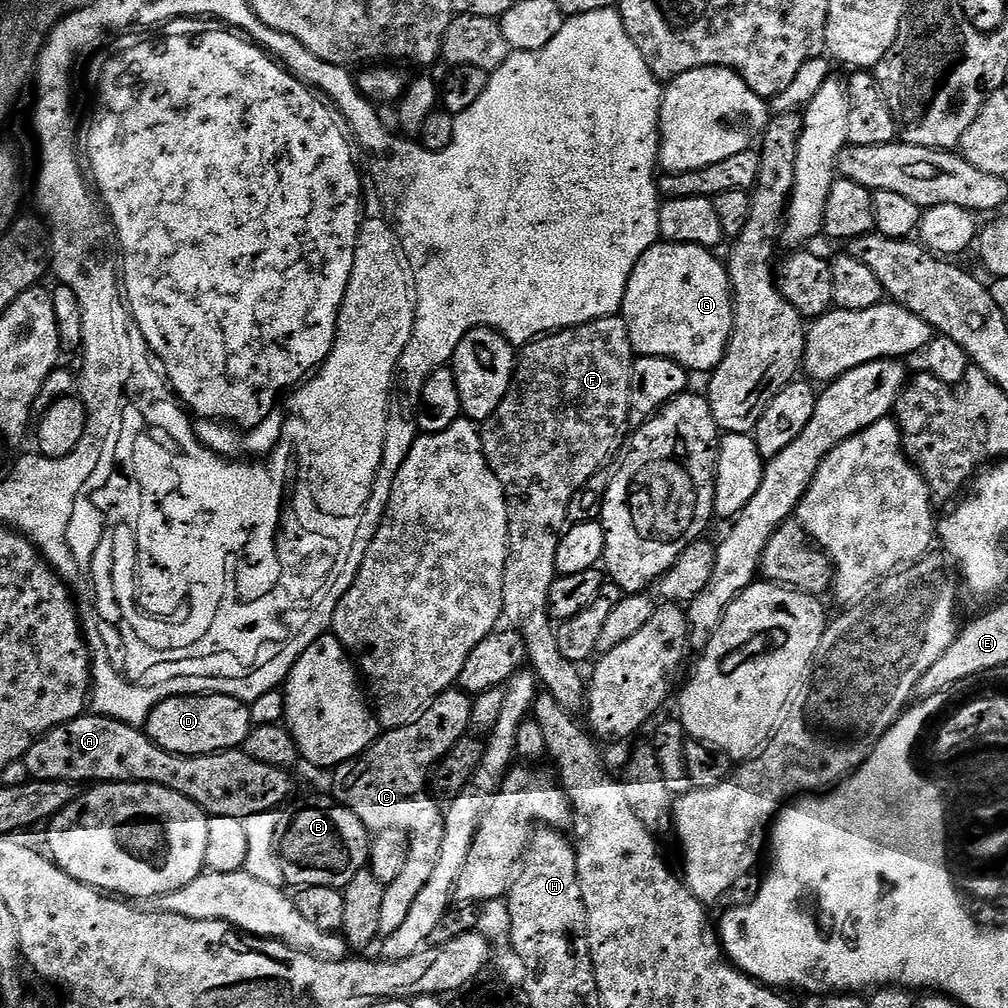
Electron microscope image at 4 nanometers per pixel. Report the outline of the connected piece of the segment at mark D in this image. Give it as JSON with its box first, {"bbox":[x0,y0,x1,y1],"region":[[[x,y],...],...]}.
{"bbox":[148,694,254,756],"region":[[[205,694],[202,696],[175,696],[164,700],[148,716],[148,737],[162,746],[162,750],[183,756],[205,756],[211,752],[231,752],[239,749],[254,725],[249,705],[232,696]]]}

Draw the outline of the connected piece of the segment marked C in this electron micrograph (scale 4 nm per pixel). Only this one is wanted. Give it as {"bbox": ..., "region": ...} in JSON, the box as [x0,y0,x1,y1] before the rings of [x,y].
{"bbox":[331,687,473,937],"region":[[[459,687],[449,688],[437,696],[416,720],[377,735],[376,741],[361,756],[345,764],[337,764],[331,773],[331,791],[335,799],[354,810],[354,814],[358,814],[360,821],[369,830],[373,833],[398,830],[408,837],[407,858],[402,871],[394,882],[386,885],[382,894],[382,914],[378,921],[381,937],[394,934],[394,930],[400,929],[412,903],[434,874],[438,853],[442,850],[444,814],[441,805],[435,804],[437,801],[426,789],[436,763],[469,731],[472,701],[473,697]]]}

